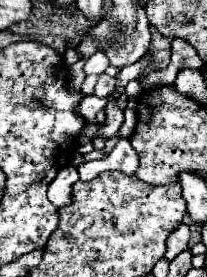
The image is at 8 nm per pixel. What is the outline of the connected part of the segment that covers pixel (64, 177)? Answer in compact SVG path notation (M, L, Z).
M64 166L56 180L50 184L48 188L48 200L56 206L56 208L62 208L62 206L68 206L72 202L72 186L74 182L78 182L80 176L77 168L74 166Z

